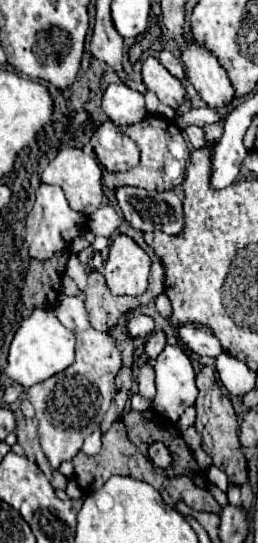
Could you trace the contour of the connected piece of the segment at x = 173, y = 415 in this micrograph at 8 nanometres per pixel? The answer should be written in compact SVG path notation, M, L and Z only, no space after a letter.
M165 346L155 360L157 396L155 410L171 422L177 422L185 408L195 404L197 386L193 364L179 346Z

